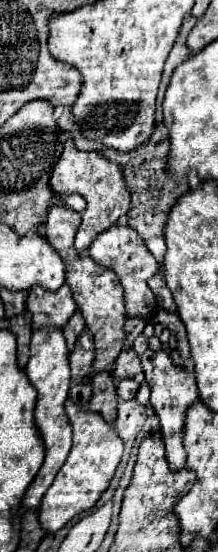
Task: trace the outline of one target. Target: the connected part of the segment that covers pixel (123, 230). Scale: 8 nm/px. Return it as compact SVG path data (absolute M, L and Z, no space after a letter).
M116 223L116 225L112 225L108 231L104 231L102 235L98 235L92 241L92 245L88 249L88 255L96 263L112 269L118 275L118 279L120 279L120 283L124 287L124 301L126 301L126 313L128 313L128 317L146 317L146 319L150 319L152 313L154 313L154 309L156 309L156 299L154 299L154 293L150 291L150 287L148 287L146 281L152 275L158 273L160 265L156 263L156 259L152 257L152 253L146 249L142 237L134 229L126 227L124 223L122 225Z

